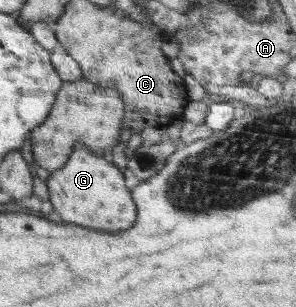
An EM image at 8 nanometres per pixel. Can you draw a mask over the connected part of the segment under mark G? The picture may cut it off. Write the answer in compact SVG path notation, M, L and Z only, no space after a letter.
M79 145L79 149L75 149L75 157L71 157L71 161L67 161L63 169L51 173L51 177L47 179L47 187L53 209L67 223L117 233L129 229L137 219L135 203L129 189L125 187L123 173L109 161L95 157L85 145Z

